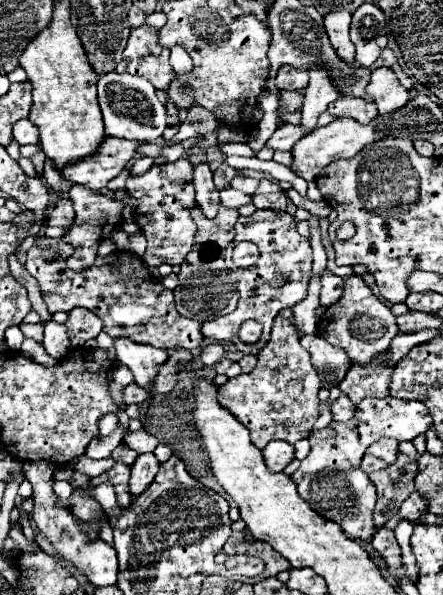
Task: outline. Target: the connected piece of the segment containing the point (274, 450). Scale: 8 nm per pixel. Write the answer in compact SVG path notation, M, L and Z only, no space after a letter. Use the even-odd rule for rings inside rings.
M270 442L264 448L264 462L270 472L282 472L294 460L294 446L288 442Z

